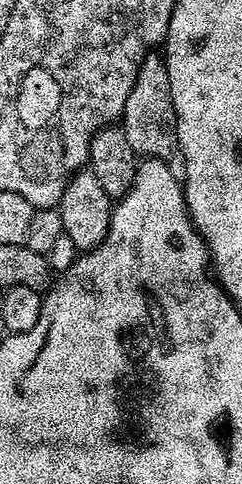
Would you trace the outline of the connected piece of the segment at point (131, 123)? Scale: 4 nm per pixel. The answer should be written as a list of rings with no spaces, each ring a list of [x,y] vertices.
[[[147,54],[136,74],[132,94],[124,102],[120,126],[128,138],[132,150],[139,158],[147,160],[166,160],[175,155],[178,147],[176,114],[172,106],[172,86],[168,82],[165,59],[158,54]]]

